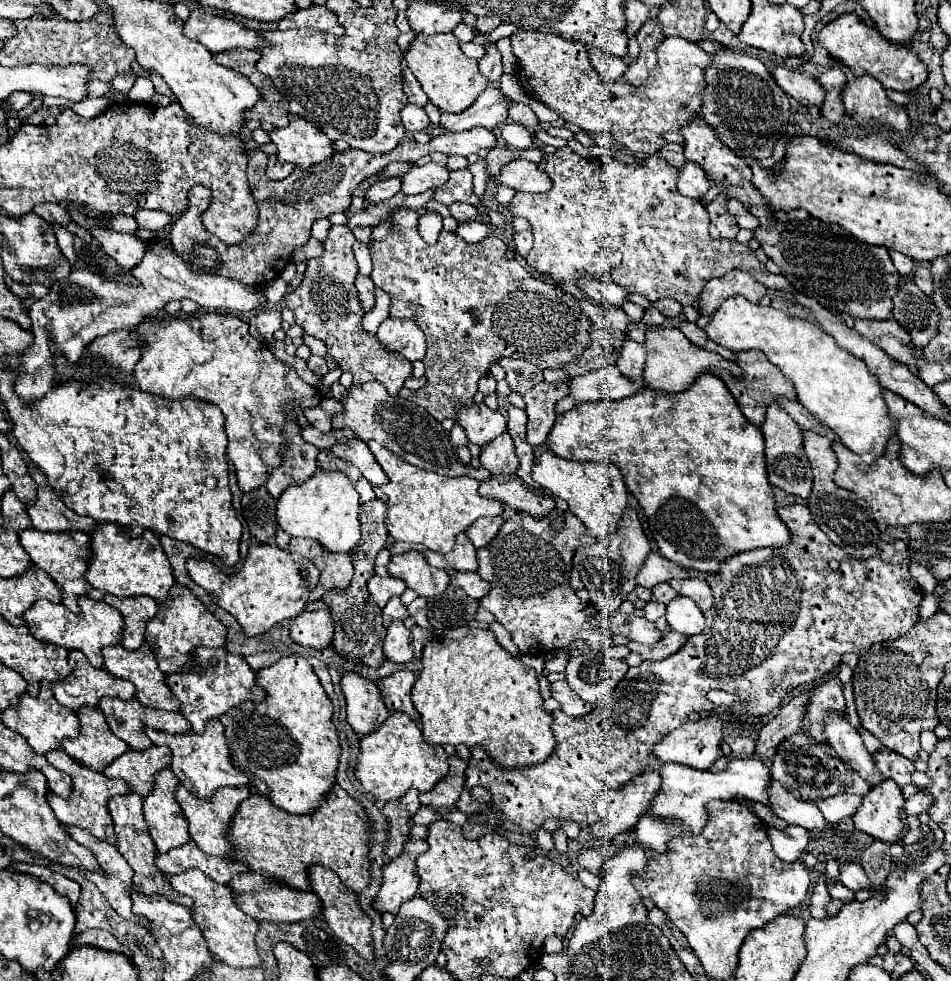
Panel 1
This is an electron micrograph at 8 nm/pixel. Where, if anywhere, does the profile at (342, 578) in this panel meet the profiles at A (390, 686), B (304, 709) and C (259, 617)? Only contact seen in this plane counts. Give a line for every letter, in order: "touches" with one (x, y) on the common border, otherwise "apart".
A: apart
B: apart
C: touches (309, 560)

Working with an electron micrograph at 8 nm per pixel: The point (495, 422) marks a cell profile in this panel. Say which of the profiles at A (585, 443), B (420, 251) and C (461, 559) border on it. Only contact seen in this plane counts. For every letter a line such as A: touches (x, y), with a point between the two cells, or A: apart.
A: apart
B: touches (457, 403)
C: apart

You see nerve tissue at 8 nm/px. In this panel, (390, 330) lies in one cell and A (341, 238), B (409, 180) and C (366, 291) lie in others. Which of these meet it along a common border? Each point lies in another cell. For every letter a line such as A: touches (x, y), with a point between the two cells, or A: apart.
A: touches (390, 350)
B: apart
C: apart

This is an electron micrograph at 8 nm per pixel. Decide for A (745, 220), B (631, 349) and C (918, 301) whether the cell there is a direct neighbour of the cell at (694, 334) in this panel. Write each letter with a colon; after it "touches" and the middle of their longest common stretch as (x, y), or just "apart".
A: apart
B: apart
C: apart

